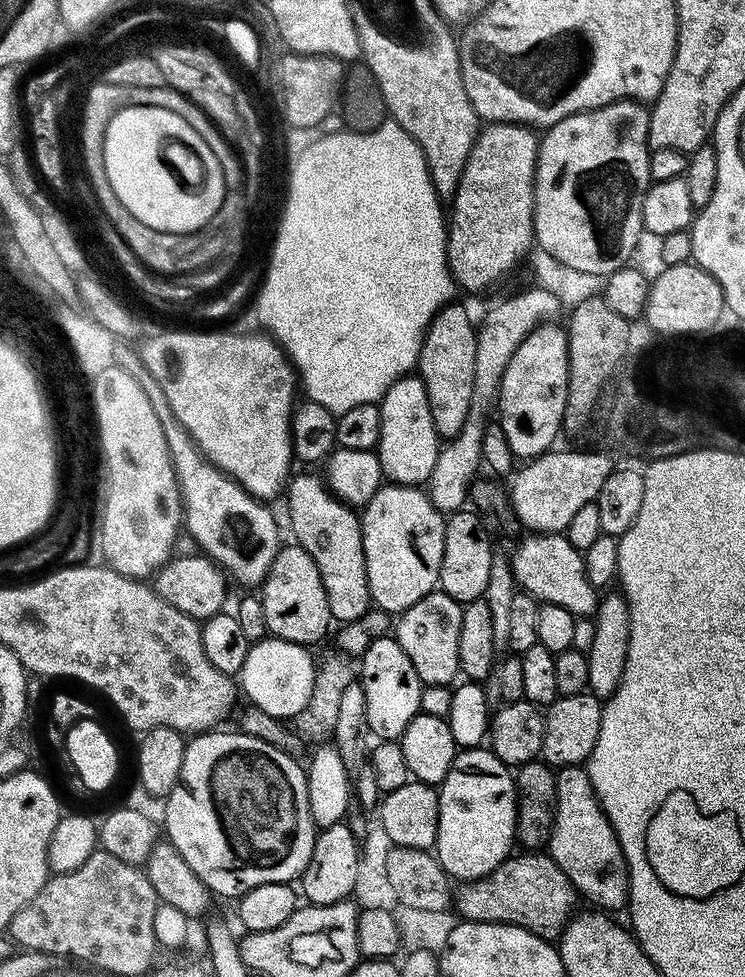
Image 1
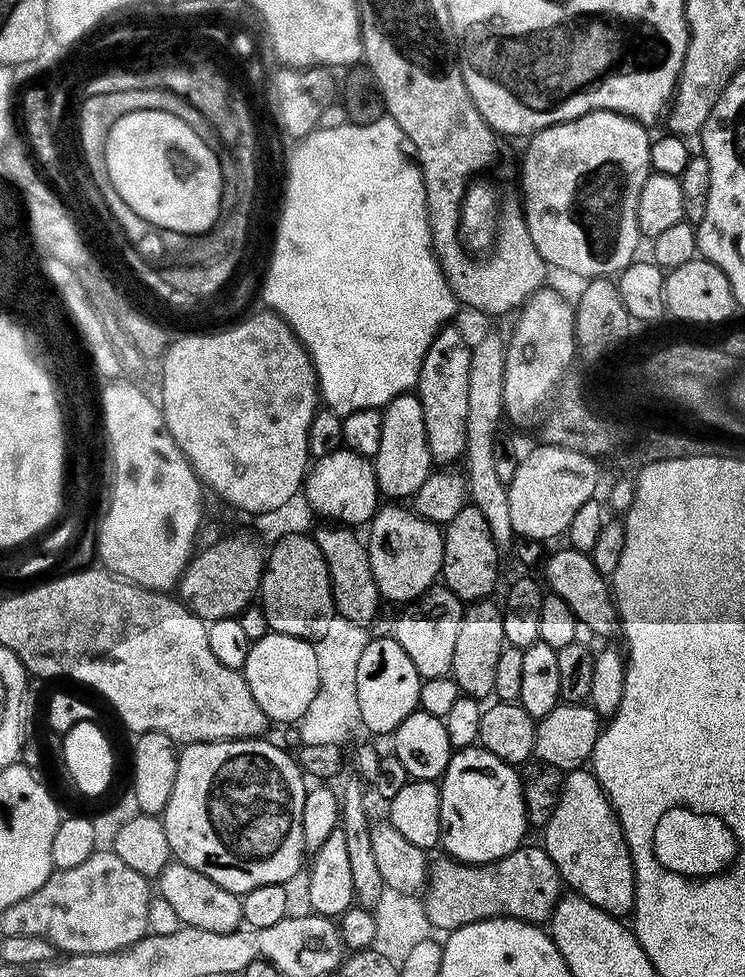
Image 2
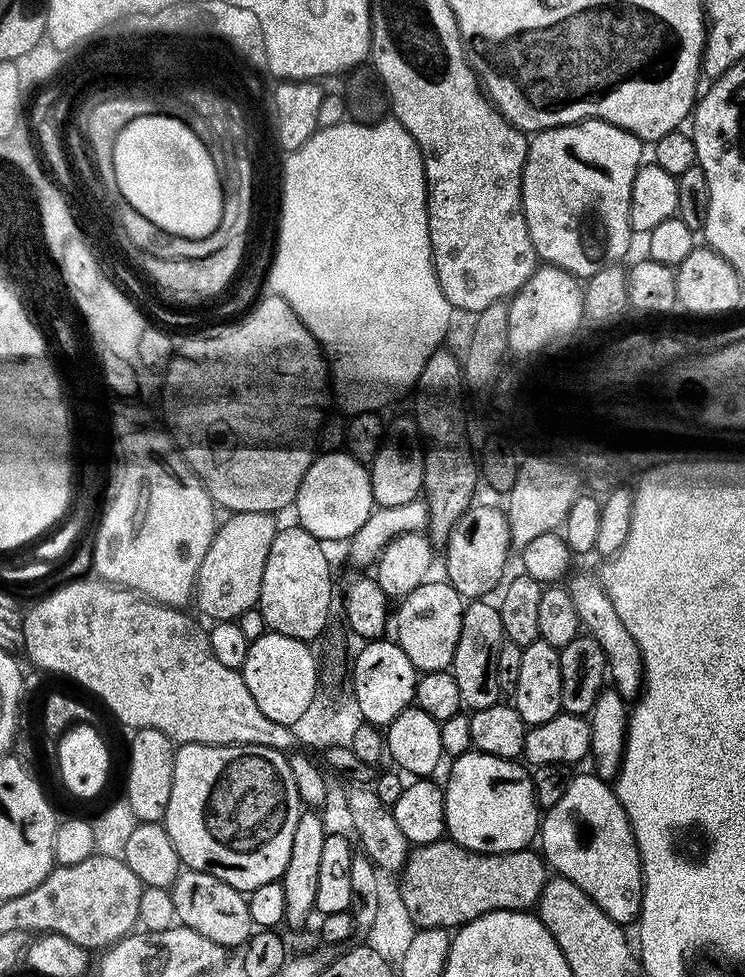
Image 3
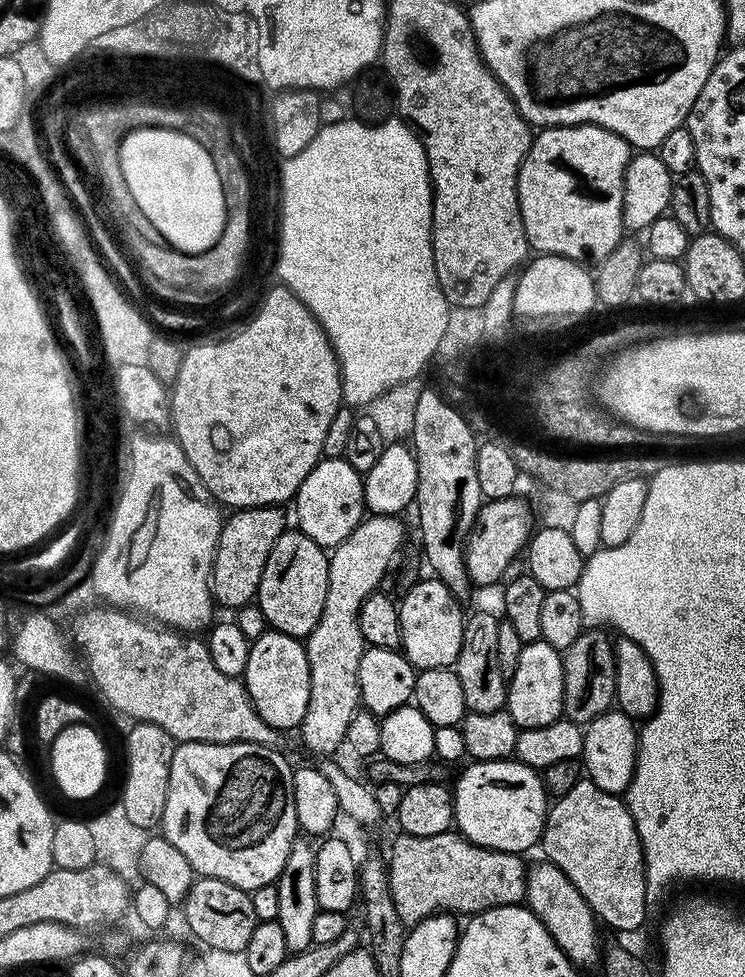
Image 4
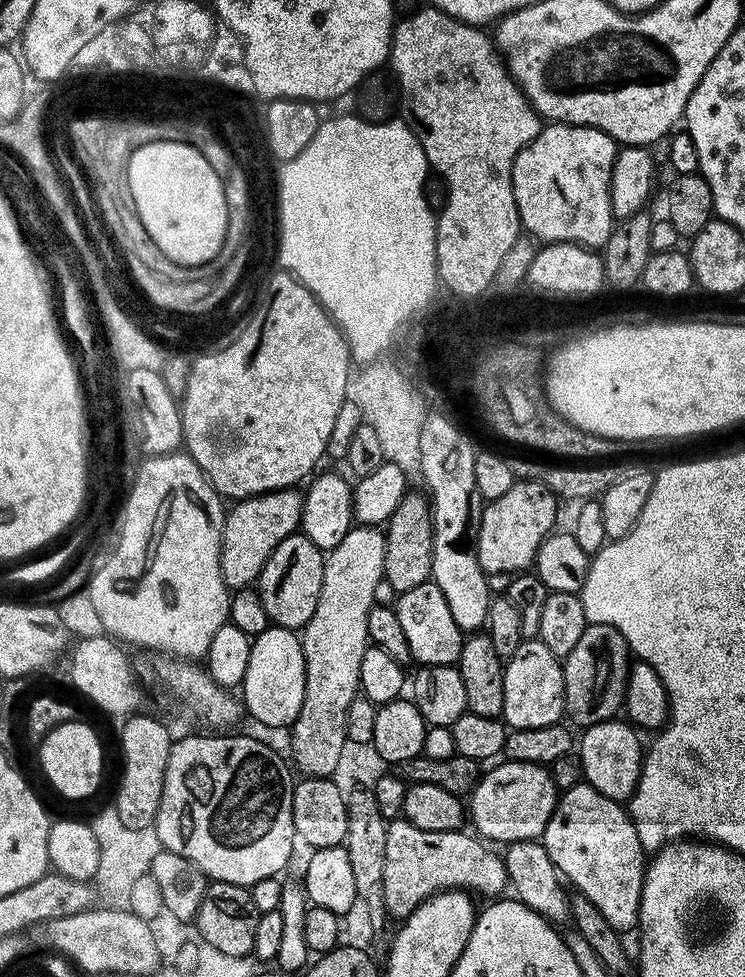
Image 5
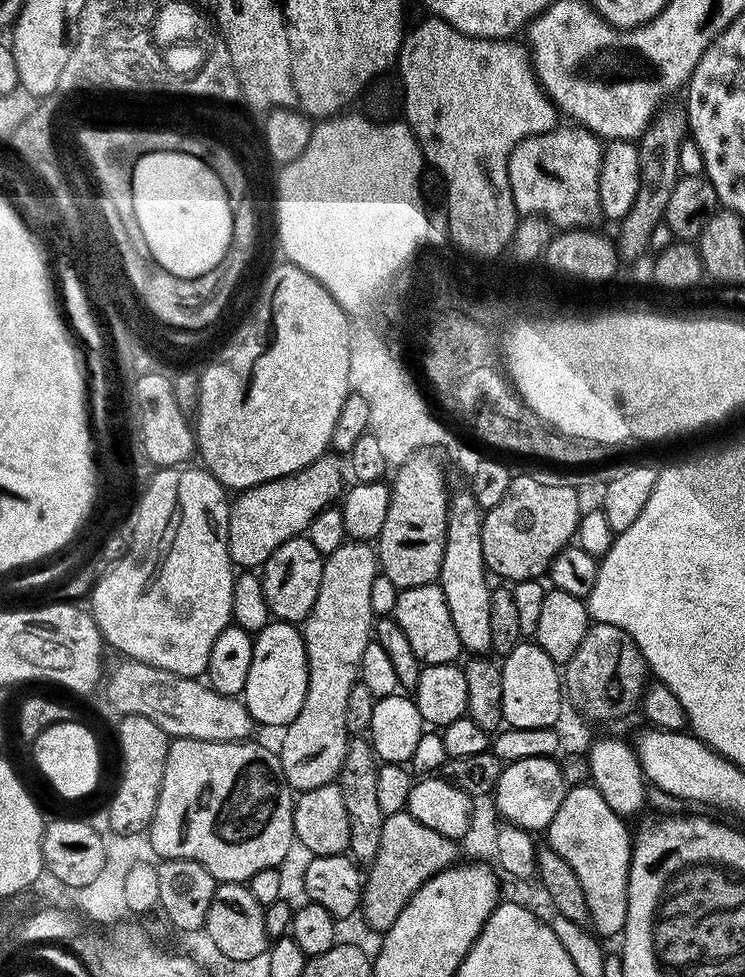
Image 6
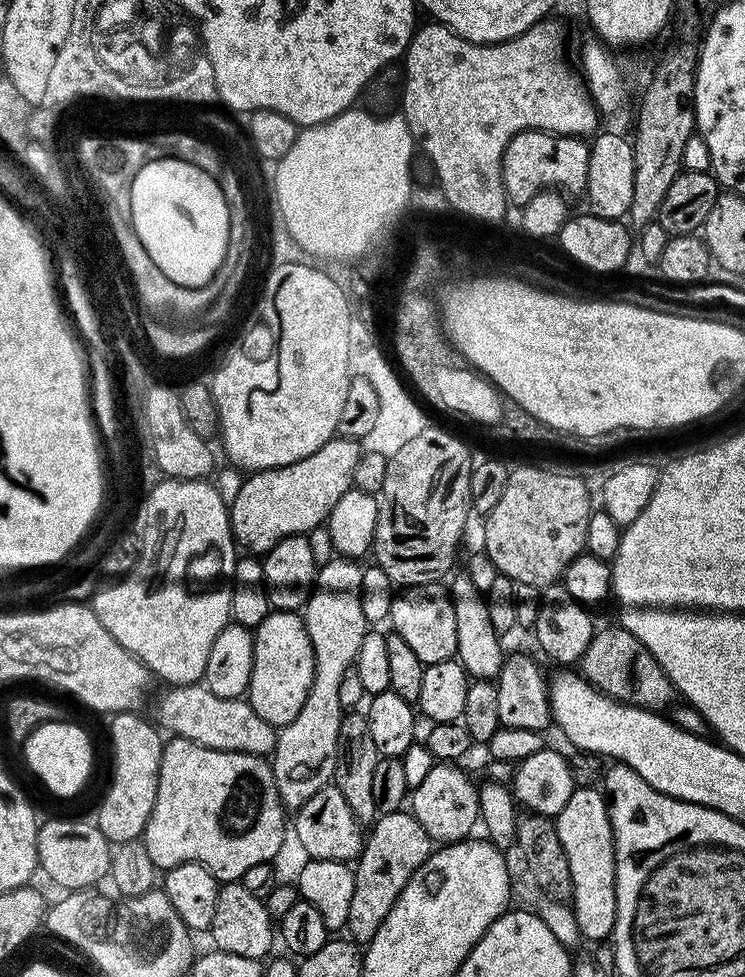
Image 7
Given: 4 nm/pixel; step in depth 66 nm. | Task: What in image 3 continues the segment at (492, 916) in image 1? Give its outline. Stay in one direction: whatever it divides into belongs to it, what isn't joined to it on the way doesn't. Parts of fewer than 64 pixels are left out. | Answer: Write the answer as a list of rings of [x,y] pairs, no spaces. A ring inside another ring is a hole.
[[[445,838],[411,849],[407,865],[398,876],[398,889],[417,929],[456,930],[491,912],[526,912],[535,909],[549,879],[550,869],[539,851],[471,852],[461,844],[455,844],[451,838]]]

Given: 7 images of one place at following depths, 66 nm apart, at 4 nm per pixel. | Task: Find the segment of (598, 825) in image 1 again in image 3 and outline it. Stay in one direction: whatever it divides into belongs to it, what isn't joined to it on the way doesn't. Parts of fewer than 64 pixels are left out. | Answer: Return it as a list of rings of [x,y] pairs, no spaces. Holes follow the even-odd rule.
[[[595,774],[573,775],[566,794],[543,813],[538,848],[557,877],[574,882],[613,922],[628,926],[631,920],[639,921],[644,897],[640,851],[626,810],[622,810],[609,781]]]

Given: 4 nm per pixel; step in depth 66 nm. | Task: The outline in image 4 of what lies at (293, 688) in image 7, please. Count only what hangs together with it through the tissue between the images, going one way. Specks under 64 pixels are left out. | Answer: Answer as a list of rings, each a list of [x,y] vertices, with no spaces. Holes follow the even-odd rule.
[[[269,630],[251,641],[251,646],[242,683],[252,700],[252,706],[272,728],[299,729],[310,702],[310,666],[305,645],[292,636]]]

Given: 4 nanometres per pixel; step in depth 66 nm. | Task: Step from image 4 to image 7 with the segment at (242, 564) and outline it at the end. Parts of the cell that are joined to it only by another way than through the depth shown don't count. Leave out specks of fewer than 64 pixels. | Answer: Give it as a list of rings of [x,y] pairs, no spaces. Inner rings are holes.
[[[337,435],[306,458],[281,468],[245,475],[238,498],[230,505],[232,536],[248,554],[267,554],[287,536],[308,534],[327,521],[338,498],[353,488],[354,470],[360,464],[361,441]]]

